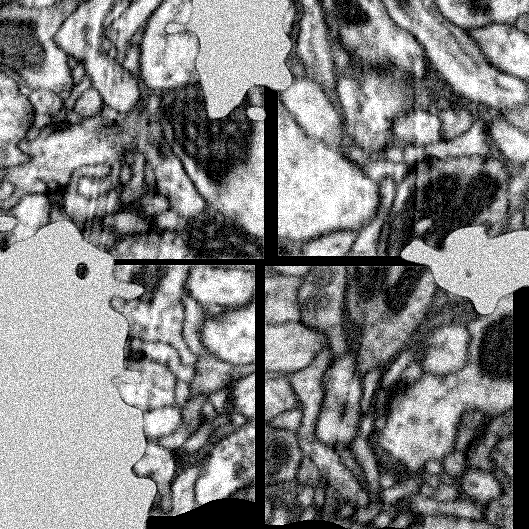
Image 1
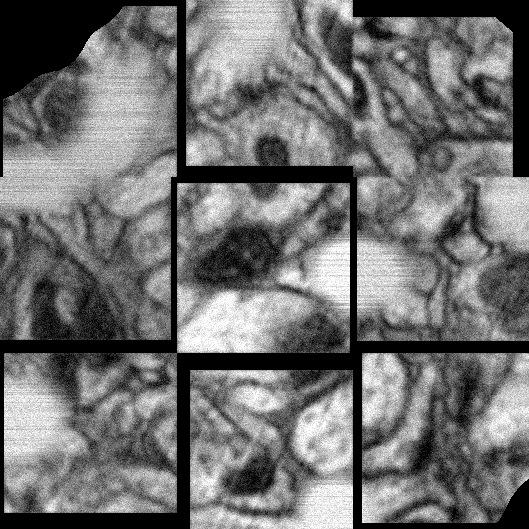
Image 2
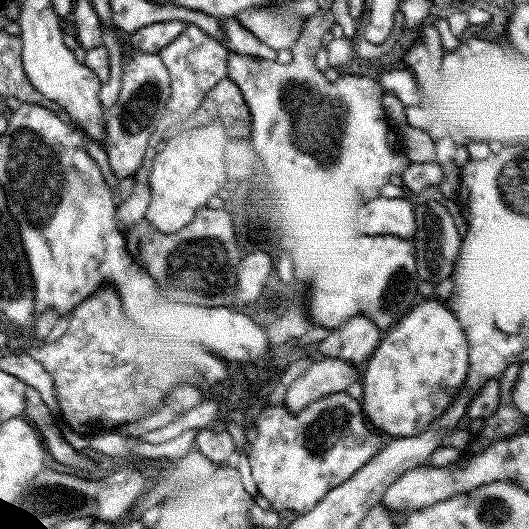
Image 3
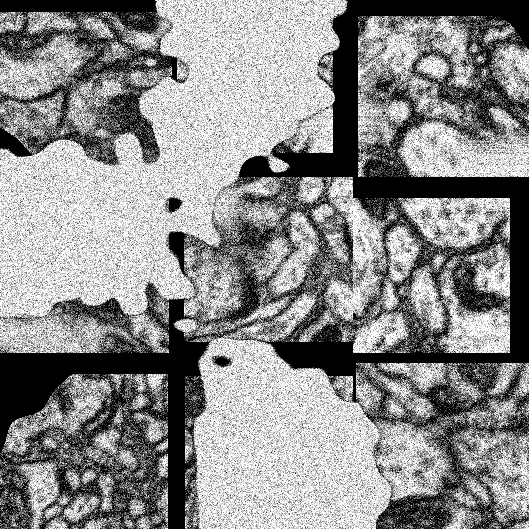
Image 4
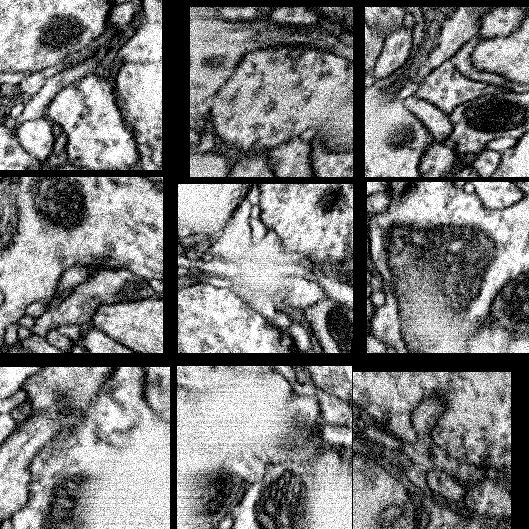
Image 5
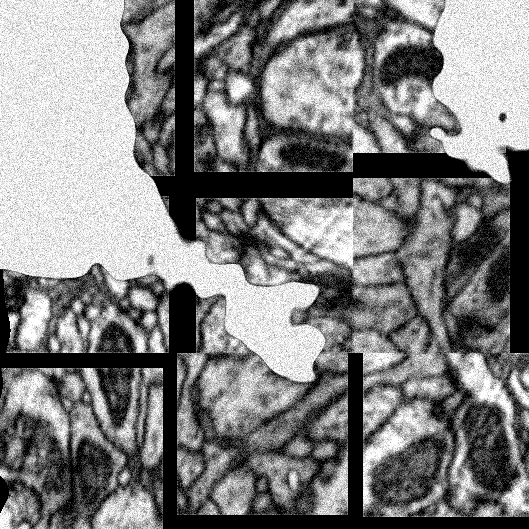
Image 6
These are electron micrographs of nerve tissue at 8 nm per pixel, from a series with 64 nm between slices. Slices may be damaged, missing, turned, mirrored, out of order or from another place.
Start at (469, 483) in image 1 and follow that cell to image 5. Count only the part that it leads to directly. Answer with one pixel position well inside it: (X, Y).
(34, 134)

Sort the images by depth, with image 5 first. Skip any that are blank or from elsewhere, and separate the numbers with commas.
5, 3, 4, 6, 2, 1

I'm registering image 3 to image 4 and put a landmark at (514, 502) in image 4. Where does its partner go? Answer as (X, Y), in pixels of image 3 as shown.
(60, 358)

